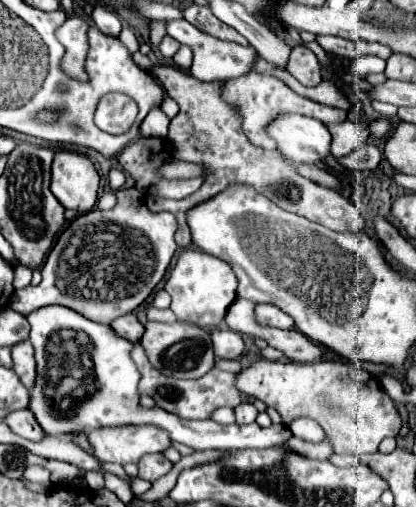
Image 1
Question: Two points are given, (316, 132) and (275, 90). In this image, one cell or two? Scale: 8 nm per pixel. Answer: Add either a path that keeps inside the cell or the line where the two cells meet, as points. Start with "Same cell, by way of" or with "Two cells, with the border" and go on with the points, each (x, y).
Two cells, with the border (271, 125), (272, 120), (277, 120), (279, 117), (287, 116), (288, 114), (312, 117), (326, 125)

